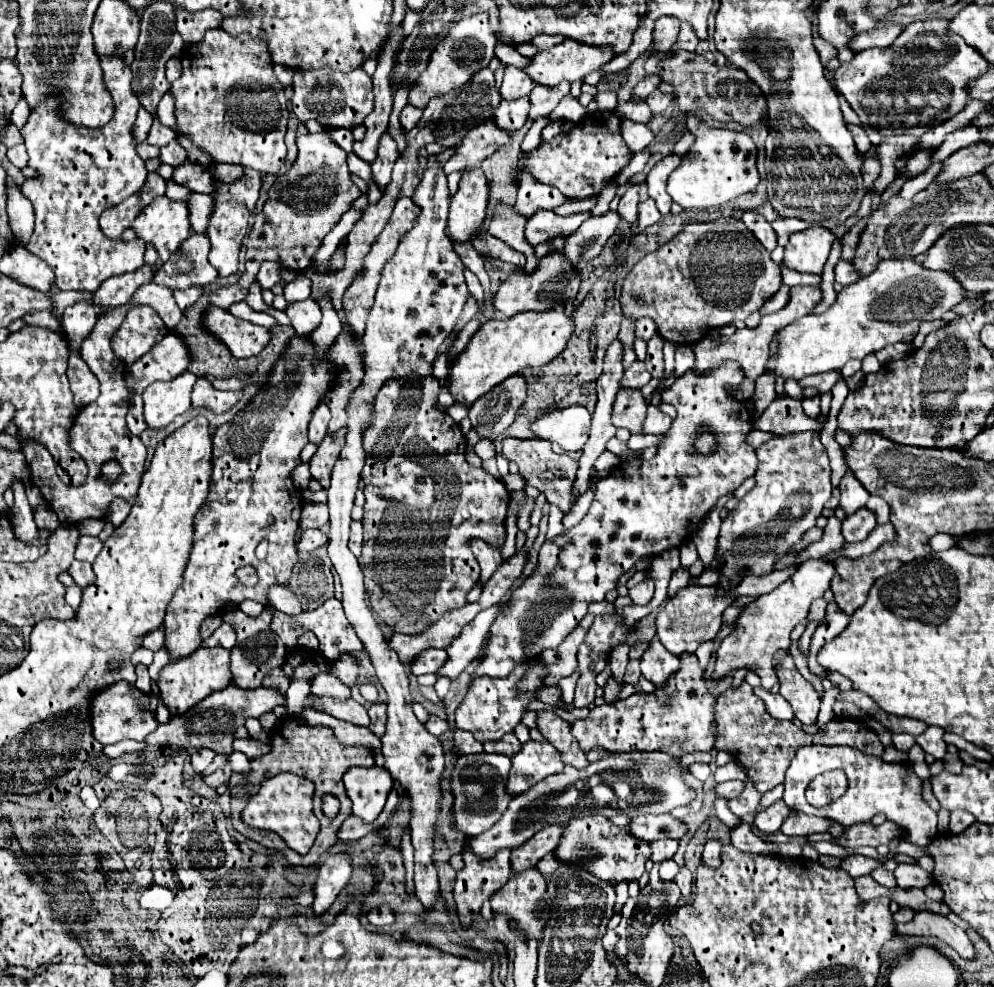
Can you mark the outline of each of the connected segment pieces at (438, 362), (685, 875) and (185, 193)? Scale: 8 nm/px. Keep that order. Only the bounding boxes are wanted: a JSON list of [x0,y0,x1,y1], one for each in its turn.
[[433,353,449,381],[675,867,693,897],[165,181,189,201]]

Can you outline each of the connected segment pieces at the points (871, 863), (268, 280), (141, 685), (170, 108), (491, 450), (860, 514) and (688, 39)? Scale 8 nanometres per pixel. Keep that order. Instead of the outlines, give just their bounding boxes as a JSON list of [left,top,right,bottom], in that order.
[[841,855,883,877],[256,261,282,289],[135,665,151,693],[157,93,177,131],[473,441,495,459],[841,509,875,543],[676,21,699,52]]

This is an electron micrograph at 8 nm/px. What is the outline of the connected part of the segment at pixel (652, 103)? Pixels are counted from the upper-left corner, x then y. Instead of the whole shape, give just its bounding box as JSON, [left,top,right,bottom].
[647,89,673,113]

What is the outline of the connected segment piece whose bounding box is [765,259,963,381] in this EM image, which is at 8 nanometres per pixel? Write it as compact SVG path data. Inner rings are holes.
M913 259L881 261L869 277L843 287L825 313L805 315L781 329L777 335L779 351L769 359L765 369L775 373L775 377L795 381L801 381L807 375L839 371L849 359L863 359L889 343L901 341L905 323L939 319L939 315L963 299L961 295L961 285L949 273L927 271Z

